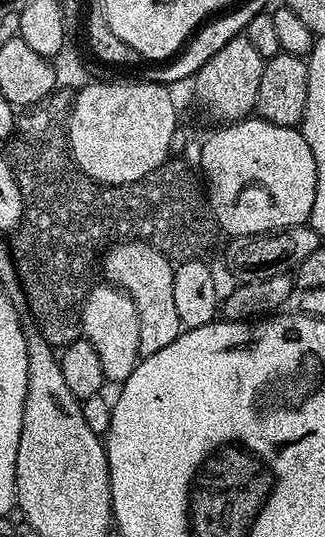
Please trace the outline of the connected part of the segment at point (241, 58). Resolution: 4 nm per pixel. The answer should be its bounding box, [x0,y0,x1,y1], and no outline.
[193,35,263,122]

